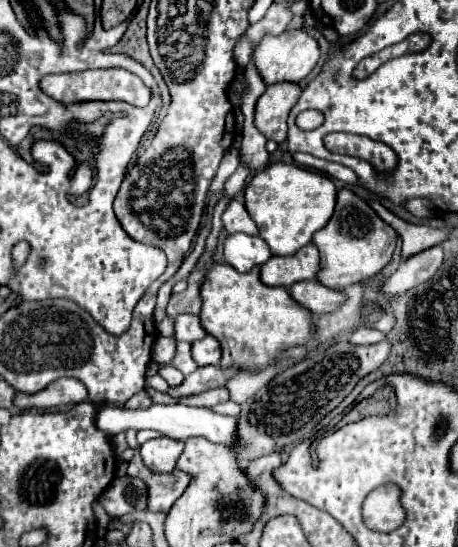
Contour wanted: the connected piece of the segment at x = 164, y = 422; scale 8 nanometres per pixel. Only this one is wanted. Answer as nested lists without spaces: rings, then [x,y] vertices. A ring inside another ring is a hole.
[[[102,403],[96,413],[96,427],[114,439],[118,433],[126,433],[128,429],[142,431],[154,429],[172,439],[188,439],[188,437],[206,437],[212,443],[224,443],[230,447],[236,441],[236,417],[224,417],[214,413],[208,407],[186,407],[186,405],[150,405],[148,409],[128,409],[124,405]]]

